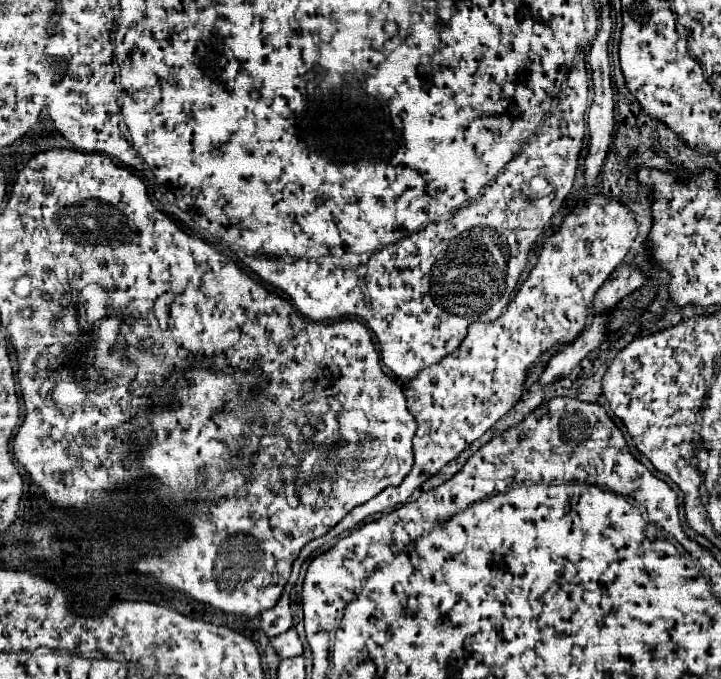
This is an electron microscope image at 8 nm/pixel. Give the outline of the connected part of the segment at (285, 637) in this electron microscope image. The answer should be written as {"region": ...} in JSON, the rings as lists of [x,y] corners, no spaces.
{"region":[[[291,627],[289,631],[285,631],[283,635],[273,637],[271,639],[271,645],[275,647],[275,651],[279,653],[281,659],[295,657],[295,655],[301,655],[303,653],[303,645],[301,645],[301,639],[299,639],[295,627]]]}

